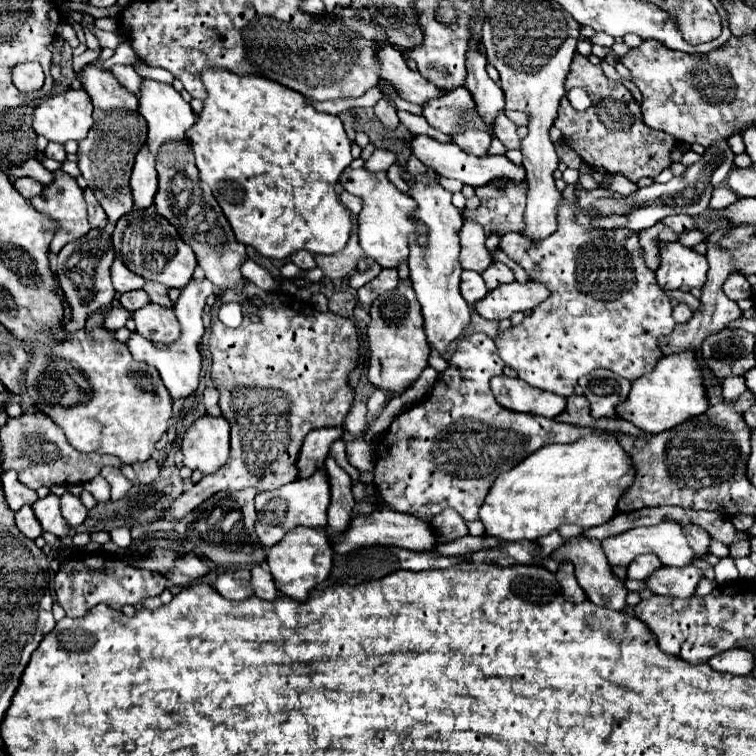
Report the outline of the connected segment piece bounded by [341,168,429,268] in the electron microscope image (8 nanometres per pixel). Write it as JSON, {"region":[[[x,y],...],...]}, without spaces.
{"region":[[[347,168],[341,174],[341,184],[349,194],[357,194],[363,200],[363,208],[357,216],[359,224],[359,244],[365,250],[367,258],[377,262],[381,268],[399,268],[401,262],[409,258],[409,238],[415,236],[419,240],[419,246],[427,250],[427,226],[419,220],[413,220],[411,214],[417,210],[417,204],[413,198],[399,192],[389,180],[385,172],[371,174],[365,168],[351,170]]]}

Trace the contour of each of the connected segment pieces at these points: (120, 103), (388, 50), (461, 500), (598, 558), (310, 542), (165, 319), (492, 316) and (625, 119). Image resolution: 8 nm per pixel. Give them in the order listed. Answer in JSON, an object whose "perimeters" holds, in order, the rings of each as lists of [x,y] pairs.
{"perimeters":[[[[93,64],[83,66],[79,80],[83,88],[89,92],[93,102],[93,128],[89,130],[87,138],[79,142],[79,168],[83,178],[87,180],[87,186],[93,190],[95,198],[103,206],[107,218],[111,224],[115,224],[121,216],[129,214],[135,204],[129,194],[129,176],[135,162],[135,154],[147,140],[147,126],[145,118],[141,118],[137,110],[139,98],[131,94],[129,90],[121,88],[111,72],[99,70]]],[[[381,46],[379,60],[381,60],[381,78],[389,80],[395,86],[397,94],[407,102],[425,106],[429,100],[441,98],[441,94],[447,94],[447,90],[433,86],[433,82],[429,82],[427,78],[421,78],[417,70],[409,70],[409,66],[405,64],[405,58],[397,48]]],[[[471,334],[461,338],[455,354],[449,360],[449,368],[435,382],[431,396],[419,402],[417,406],[405,410],[403,414],[399,414],[391,422],[391,426],[381,434],[377,444],[377,464],[373,474],[375,474],[379,496],[383,498],[387,508],[403,514],[413,514],[425,522],[431,522],[433,516],[445,508],[453,508],[455,512],[459,512],[465,522],[477,520],[479,506],[483,504],[487,490],[491,488],[495,478],[511,470],[515,464],[525,460],[535,450],[555,442],[567,442],[567,444],[577,442],[579,438],[589,434],[613,434],[613,436],[619,434],[619,432],[603,432],[595,428],[563,424],[533,414],[517,414],[501,408],[489,390],[489,380],[497,374],[503,374],[503,368],[505,362],[497,354],[493,338],[485,334]]],[[[577,536],[577,538],[571,538],[567,542],[563,542],[557,550],[553,550],[551,554],[555,560],[571,560],[575,564],[575,576],[577,576],[577,582],[579,586],[585,590],[587,598],[597,604],[597,606],[605,606],[605,608],[611,608],[611,610],[625,610],[627,608],[627,594],[629,590],[625,588],[625,582],[621,578],[617,578],[603,554],[603,548],[601,548],[601,542],[591,538],[583,538],[583,536]]],[[[301,526],[297,530],[291,530],[267,554],[267,564],[273,574],[277,590],[297,602],[307,600],[309,592],[317,584],[327,580],[327,576],[331,572],[331,560],[333,560],[333,550],[331,550],[329,536],[325,532],[325,528],[303,528]]],[[[147,304],[133,312],[133,320],[137,324],[137,332],[151,342],[169,344],[181,336],[181,326],[173,314],[173,308]]],[[[511,282],[501,284],[491,290],[481,302],[477,302],[475,312],[487,320],[505,320],[515,312],[527,312],[539,306],[549,296],[549,290],[539,282]]],[[[579,52],[573,56],[565,90],[571,90],[573,86],[579,86],[589,94],[591,106],[585,112],[577,112],[571,108],[567,98],[561,98],[555,126],[563,132],[563,142],[573,148],[583,162],[591,168],[601,166],[603,170],[609,170],[609,174],[625,174],[631,182],[637,182],[643,176],[655,178],[671,164],[669,150],[677,144],[677,140],[665,132],[645,126],[639,104],[633,100],[631,92],[623,84],[609,80],[601,66],[591,64],[589,58]]]]}

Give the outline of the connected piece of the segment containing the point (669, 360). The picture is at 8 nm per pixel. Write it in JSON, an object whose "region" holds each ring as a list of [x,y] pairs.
{"region":[[[685,352],[663,356],[659,360],[659,366],[651,374],[633,380],[629,398],[621,406],[617,406],[617,416],[635,424],[647,434],[659,434],[671,430],[673,426],[679,426],[681,422],[697,414],[703,414],[707,408],[709,406],[701,384],[699,364],[695,362],[695,356],[691,352]]]}

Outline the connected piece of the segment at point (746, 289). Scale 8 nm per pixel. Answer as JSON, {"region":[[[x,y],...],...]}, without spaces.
{"region":[[[731,272],[725,286],[723,286],[723,292],[727,298],[731,300],[741,300],[741,298],[749,298],[751,296],[751,284],[747,282],[745,276],[737,274],[737,272]]]}

